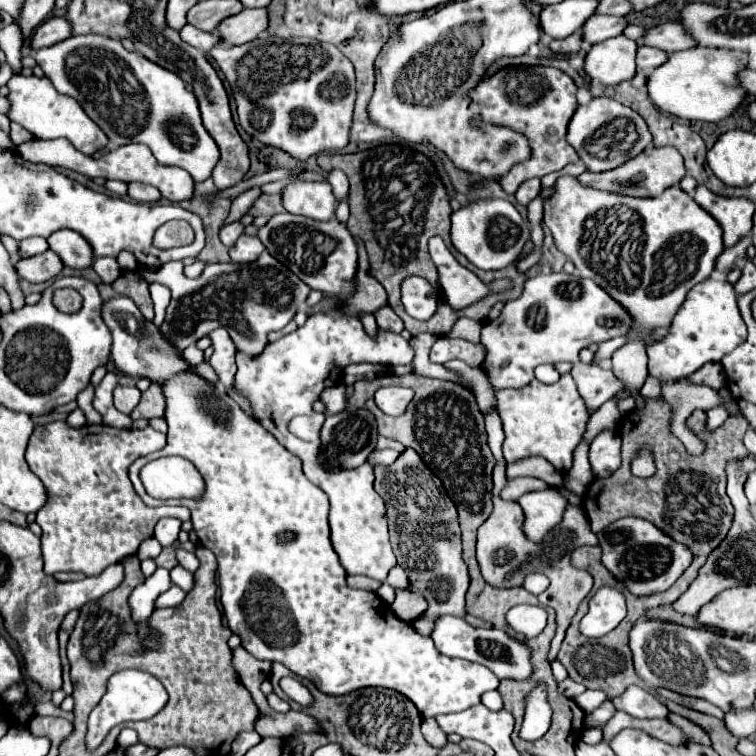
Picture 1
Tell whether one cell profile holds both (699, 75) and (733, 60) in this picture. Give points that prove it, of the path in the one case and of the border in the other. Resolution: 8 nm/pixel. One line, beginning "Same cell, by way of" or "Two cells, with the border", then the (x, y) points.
Same cell, by way of (715, 73)

